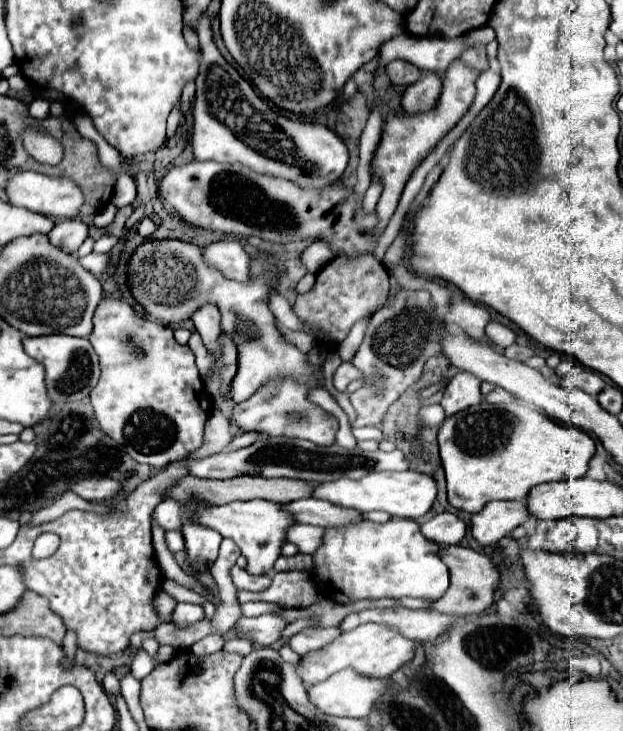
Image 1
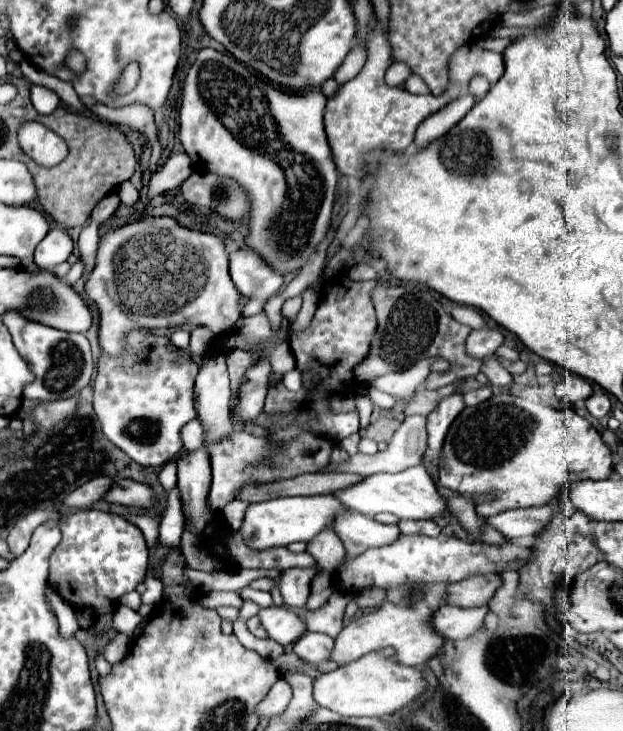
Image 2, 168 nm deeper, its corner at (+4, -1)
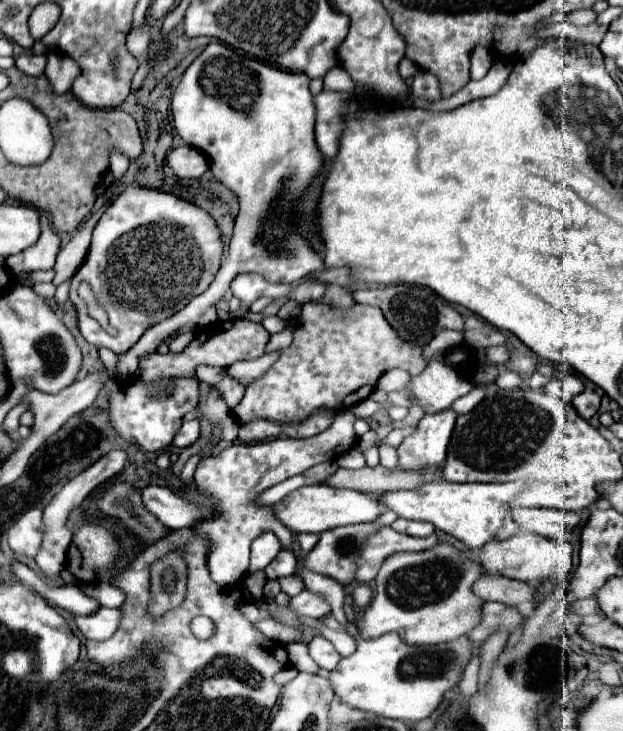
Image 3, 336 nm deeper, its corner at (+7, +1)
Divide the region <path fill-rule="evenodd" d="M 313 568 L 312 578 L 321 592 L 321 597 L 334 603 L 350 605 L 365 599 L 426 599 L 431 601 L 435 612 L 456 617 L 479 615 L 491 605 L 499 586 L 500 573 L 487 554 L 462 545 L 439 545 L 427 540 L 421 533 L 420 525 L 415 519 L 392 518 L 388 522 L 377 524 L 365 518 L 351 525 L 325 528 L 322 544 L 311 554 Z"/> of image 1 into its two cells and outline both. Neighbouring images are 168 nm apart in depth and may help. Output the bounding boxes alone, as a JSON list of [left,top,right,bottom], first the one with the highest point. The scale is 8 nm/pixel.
[[311,518,450,605],[431,545,500,617]]

